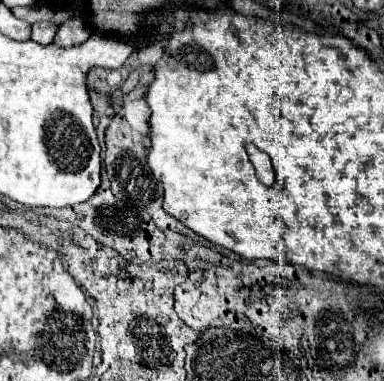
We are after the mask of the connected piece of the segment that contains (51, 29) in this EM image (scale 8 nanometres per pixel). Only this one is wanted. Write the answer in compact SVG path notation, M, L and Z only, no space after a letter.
M39 22L33 26L33 34L31 34L31 40L41 44L41 46L47 46L53 42L57 34L57 26L51 26L49 22Z

